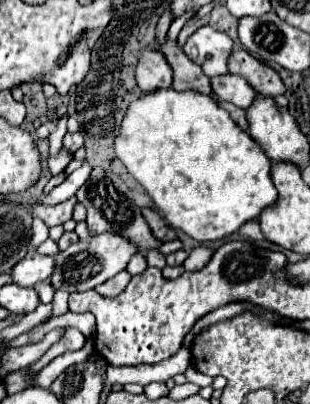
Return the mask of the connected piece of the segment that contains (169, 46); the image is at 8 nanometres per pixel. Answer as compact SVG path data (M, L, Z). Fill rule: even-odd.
M165 41L163 45L155 45L155 49L159 49L165 55L165 59L169 61L169 65L173 69L173 89L177 89L177 91L193 89L193 91L199 91L205 95L213 95L209 77L201 71L201 67L197 63L193 63L189 57L185 57L183 49L179 49L175 41Z

